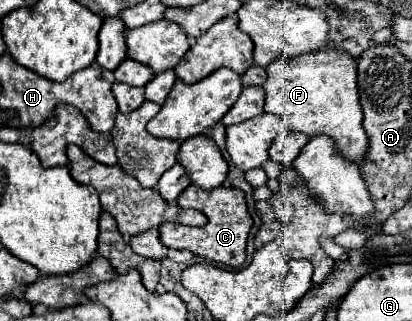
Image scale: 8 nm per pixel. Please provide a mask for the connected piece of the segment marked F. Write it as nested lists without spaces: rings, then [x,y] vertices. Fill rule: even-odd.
[[[320,49],[300,53],[296,57],[278,57],[266,67],[268,79],[262,85],[266,91],[264,111],[278,113],[288,119],[290,131],[300,131],[308,137],[326,133],[336,141],[340,153],[362,165],[368,149],[368,137],[362,127],[362,107],[356,85],[356,61],[340,49]]]

